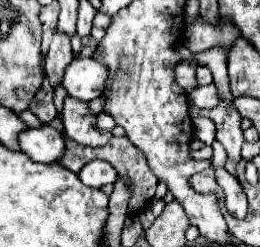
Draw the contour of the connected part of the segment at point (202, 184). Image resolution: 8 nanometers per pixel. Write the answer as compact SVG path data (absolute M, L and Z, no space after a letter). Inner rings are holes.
M208 168L208 170L200 172L200 174L194 174L194 176L190 178L190 186L192 186L192 188L194 188L194 190L197 192L213 192L217 195L219 206L222 212L222 208L226 210L224 205L224 197L219 186L215 184L216 182L214 182L214 170L212 170L212 168Z

